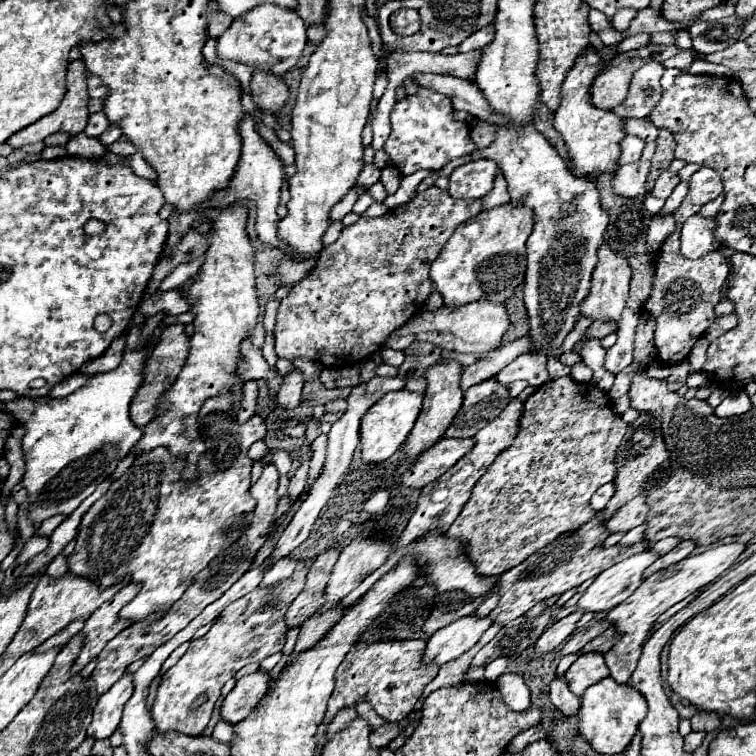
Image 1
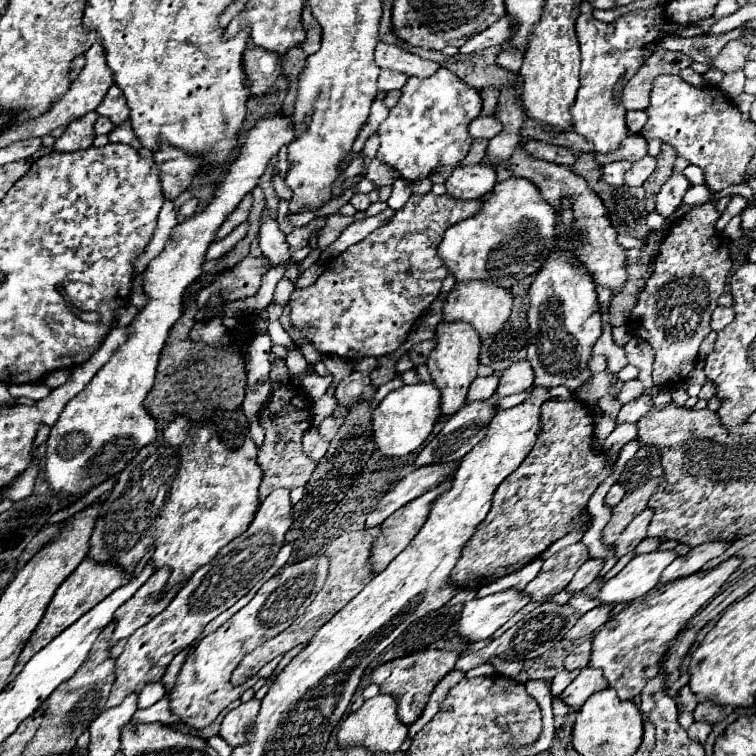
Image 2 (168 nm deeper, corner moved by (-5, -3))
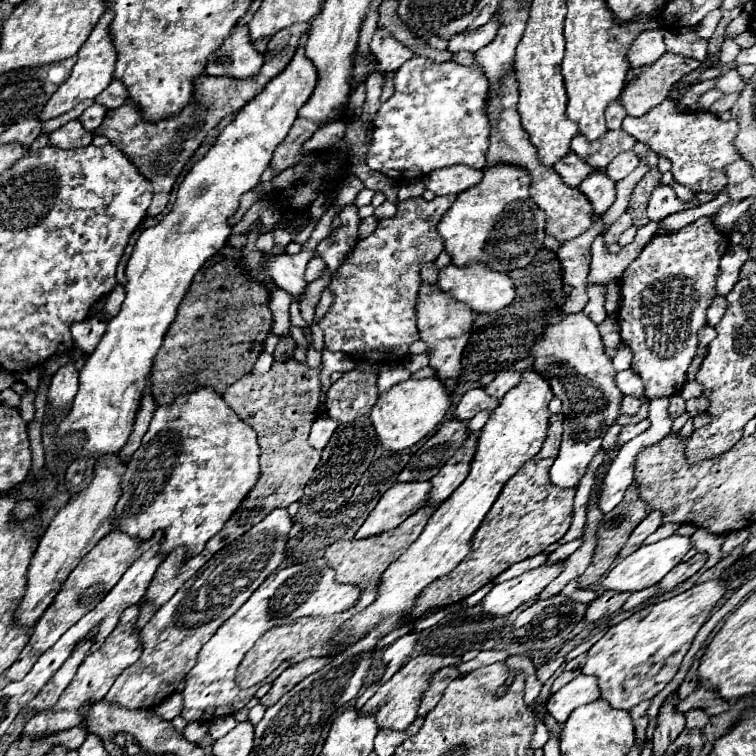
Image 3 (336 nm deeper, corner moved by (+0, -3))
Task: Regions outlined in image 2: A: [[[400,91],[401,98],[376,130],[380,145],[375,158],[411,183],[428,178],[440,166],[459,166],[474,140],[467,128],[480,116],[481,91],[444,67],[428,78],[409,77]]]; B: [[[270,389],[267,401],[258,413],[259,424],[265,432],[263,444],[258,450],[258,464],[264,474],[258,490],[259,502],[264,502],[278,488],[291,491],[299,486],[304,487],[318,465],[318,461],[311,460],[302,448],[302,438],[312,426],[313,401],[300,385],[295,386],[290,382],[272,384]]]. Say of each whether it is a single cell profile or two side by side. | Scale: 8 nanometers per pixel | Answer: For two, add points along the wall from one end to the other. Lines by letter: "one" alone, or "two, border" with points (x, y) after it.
A: one
B: one

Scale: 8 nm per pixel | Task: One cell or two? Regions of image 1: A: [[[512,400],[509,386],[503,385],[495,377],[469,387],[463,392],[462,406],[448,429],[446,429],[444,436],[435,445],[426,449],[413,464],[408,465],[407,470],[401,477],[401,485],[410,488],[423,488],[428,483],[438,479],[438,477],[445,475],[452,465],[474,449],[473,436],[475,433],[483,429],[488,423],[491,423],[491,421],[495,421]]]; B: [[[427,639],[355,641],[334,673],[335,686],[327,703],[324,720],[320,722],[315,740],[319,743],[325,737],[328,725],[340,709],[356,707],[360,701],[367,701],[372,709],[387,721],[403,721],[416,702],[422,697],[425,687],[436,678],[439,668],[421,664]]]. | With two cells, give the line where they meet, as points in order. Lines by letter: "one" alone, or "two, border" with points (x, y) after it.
A: two, border (444, 436), (469, 436), (472, 438)
B: one

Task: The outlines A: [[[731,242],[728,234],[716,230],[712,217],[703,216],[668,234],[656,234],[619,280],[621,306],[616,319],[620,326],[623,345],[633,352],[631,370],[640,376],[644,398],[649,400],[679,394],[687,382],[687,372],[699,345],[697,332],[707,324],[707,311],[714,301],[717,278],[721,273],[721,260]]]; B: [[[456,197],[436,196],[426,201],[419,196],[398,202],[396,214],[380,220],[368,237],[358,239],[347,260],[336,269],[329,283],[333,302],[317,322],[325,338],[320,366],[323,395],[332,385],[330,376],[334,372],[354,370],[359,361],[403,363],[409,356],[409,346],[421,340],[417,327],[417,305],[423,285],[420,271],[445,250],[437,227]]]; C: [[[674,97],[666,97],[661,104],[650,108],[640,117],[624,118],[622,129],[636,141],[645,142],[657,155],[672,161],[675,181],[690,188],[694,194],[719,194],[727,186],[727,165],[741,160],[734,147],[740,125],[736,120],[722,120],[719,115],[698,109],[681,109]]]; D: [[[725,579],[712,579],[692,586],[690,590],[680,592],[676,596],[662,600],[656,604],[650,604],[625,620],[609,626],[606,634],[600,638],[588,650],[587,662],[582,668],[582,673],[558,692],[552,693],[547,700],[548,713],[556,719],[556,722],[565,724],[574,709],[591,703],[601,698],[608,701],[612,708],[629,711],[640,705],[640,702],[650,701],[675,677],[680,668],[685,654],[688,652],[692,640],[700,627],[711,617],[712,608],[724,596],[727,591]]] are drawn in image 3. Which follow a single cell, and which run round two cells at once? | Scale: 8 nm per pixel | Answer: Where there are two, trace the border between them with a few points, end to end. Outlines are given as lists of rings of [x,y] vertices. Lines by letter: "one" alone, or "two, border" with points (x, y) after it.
A: one
B: two, border (325, 349), (335, 352), (341, 351), (358, 361)
C: one
D: two, border (582, 673), (590, 674), (596, 679), (601, 696)

